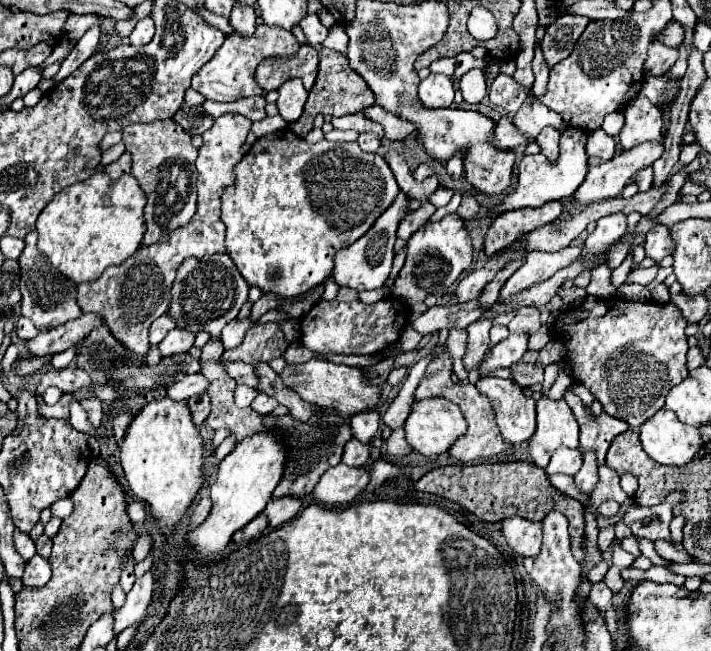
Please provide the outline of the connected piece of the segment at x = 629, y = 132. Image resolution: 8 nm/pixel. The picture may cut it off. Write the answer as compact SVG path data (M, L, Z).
M638 93L630 105L624 107L624 127L620 131L620 145L632 149L644 141L662 141L662 113L648 101L646 95Z

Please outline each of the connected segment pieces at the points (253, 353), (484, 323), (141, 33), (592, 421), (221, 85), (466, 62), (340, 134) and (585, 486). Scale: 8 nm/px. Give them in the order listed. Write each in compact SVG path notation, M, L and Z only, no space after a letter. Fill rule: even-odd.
M254 323L248 331L244 341L236 349L226 349L220 355L220 363L226 365L226 361L244 361L250 365L268 363L276 357L282 357L288 349L288 341L284 337L284 331L278 323Z
M480 319L480 321L474 321L466 327L468 329L468 353L464 357L466 369L472 369L482 359L484 351L488 349L488 345L490 345L490 339L488 339L490 327L492 327L490 319Z
M144 17L136 23L136 27L128 39L132 45L146 45L152 39L152 35L154 35L154 21L152 21L152 17Z
M571 386L566 390L564 395L566 403L570 405L578 425L580 425L580 451L596 451L598 457L598 465L604 463L604 457L608 453L610 441L624 433L628 429L628 425L624 421L618 421L616 417L610 417L608 413L602 415L592 415L590 409L580 401L580 397L576 397L572 392Z
M258 25L254 35L238 37L232 33L226 37L224 45L216 51L212 61L208 61L198 75L192 77L192 87L212 101L238 101L242 97L262 95L260 85L254 79L256 67L268 57L290 57L298 51L296 37L286 29L270 29L270 25Z
M460 53L460 55L456 57L456 69L451 78L455 91L459 89L458 81L468 69L479 68L485 73L490 60L491 58L488 56L485 58L475 58L472 57L470 53Z
M332 129L324 137L328 141L356 141L358 139L358 133L356 131L338 131L338 129Z
M582 453L582 457L584 457L584 463L582 463L582 469L574 475L574 481L580 491L592 493L598 483L598 465L594 461L594 453Z

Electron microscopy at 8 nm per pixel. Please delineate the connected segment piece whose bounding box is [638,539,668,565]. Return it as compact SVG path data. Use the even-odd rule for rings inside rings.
M640 539L638 543L640 543L640 553L646 555L646 557L652 561L652 565L668 565L668 561L664 561L664 559L660 559L660 557L656 555L656 551L654 551L654 543L652 543L652 541Z

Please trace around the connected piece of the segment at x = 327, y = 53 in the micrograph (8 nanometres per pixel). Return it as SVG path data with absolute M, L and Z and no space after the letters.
M323 48L320 54L316 83L314 83L314 87L310 89L308 101L306 101L306 105L304 105L304 113L302 113L302 117L292 125L292 131L294 131L296 135L306 135L306 133L312 129L314 117L316 117L318 113L322 113L322 115L332 115L332 117L342 117L342 115L348 115L348 113L358 113L358 111L366 109L366 107L372 107L372 105L374 105L374 93L370 91L370 87L366 85L366 81L364 81L358 73L354 73L354 71L350 69L346 56L337 51Z

